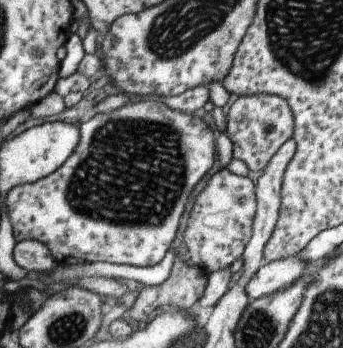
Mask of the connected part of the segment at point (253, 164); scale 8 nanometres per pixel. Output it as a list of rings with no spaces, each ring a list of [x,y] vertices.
[[[269,93],[240,96],[227,110],[224,133],[232,144],[232,156],[244,162],[248,170],[261,170],[268,166],[273,153],[292,136],[294,122],[285,99]]]

